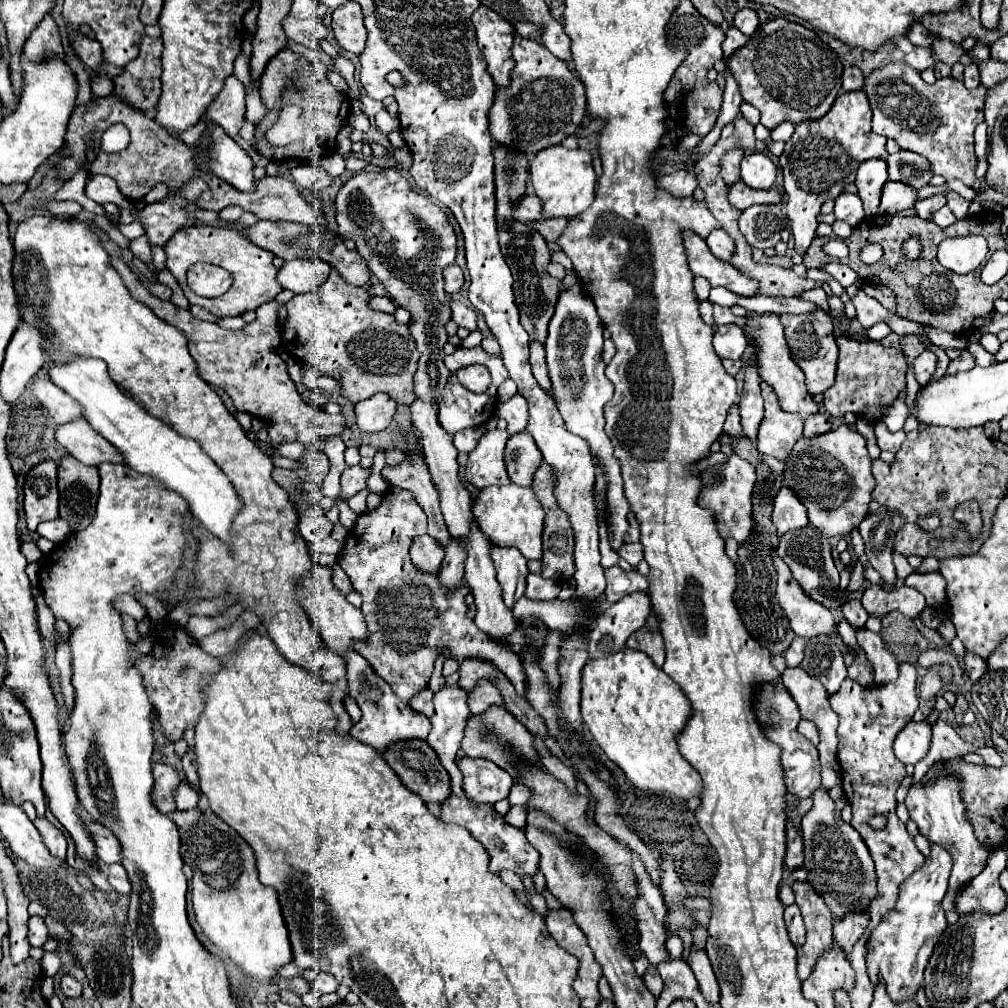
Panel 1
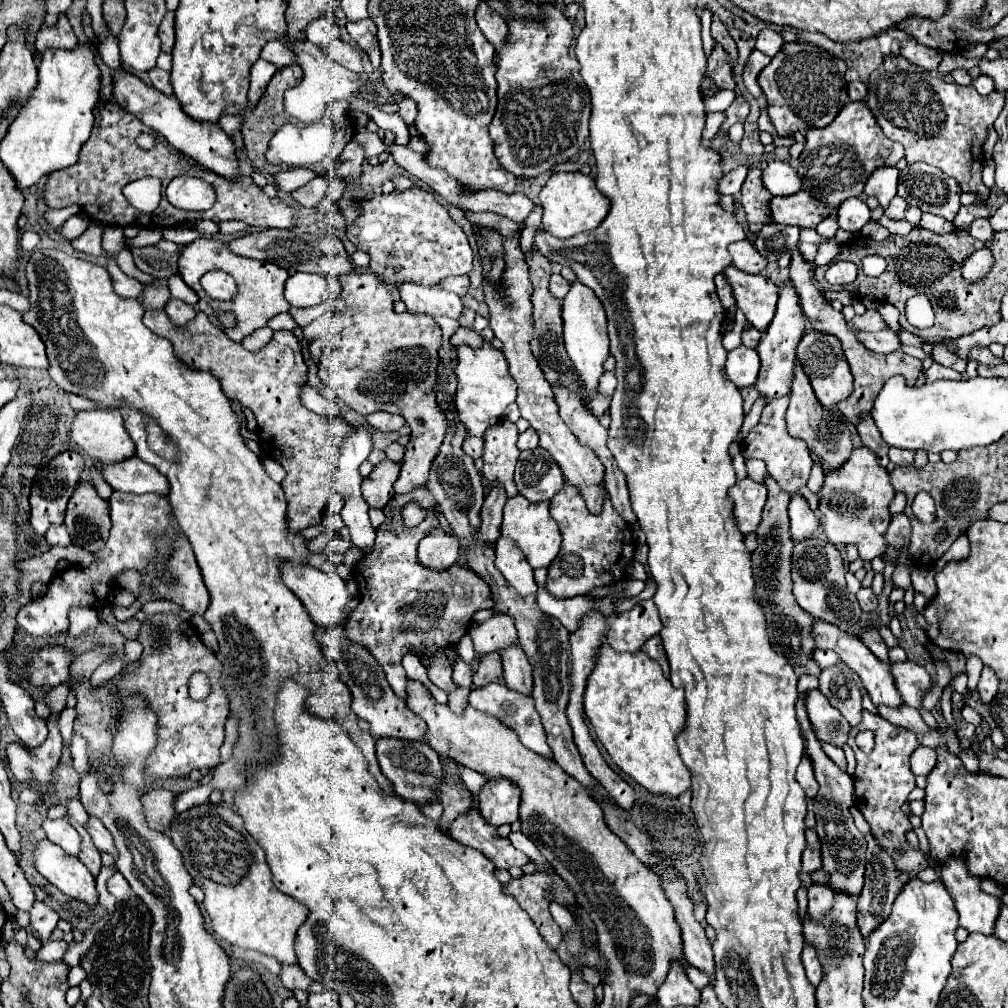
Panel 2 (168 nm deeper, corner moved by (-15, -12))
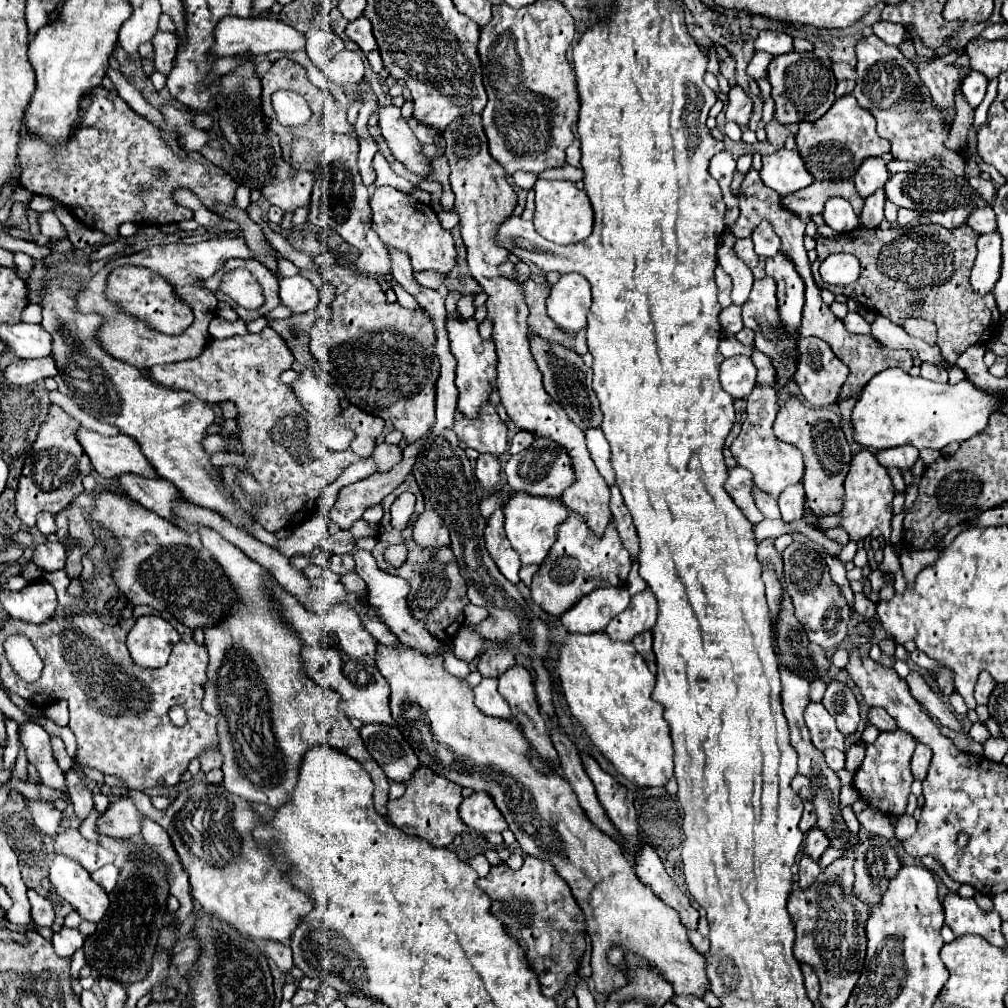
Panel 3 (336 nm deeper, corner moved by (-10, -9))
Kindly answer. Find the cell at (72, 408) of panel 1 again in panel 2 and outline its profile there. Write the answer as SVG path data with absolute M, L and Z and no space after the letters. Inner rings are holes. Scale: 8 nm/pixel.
M81 410L73 420L71 440L81 446L91 460L115 464L135 456L135 444L123 428L123 418L117 410Z

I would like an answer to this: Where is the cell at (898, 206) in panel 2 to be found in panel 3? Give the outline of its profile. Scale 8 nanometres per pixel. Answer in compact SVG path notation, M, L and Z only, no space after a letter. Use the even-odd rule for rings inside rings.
M878 189L874 195L870 195L866 199L866 205L862 209L862 215L860 215L860 225L862 227L868 227L868 229L874 229L882 223L884 219L884 203L886 203L886 195L884 195L884 189Z

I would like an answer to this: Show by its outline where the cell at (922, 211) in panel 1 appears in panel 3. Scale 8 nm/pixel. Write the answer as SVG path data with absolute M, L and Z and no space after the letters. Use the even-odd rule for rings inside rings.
M984 207L984 209L972 209L970 215L966 217L966 225L976 231L976 233L990 233L996 231L996 219L994 219L994 211L992 207Z

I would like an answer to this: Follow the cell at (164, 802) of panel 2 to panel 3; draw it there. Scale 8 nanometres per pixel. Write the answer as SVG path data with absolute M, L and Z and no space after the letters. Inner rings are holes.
M120 797L114 803L110 803L102 817L98 817L96 827L108 837L128 839L140 835L142 819L144 815L136 809L132 797Z

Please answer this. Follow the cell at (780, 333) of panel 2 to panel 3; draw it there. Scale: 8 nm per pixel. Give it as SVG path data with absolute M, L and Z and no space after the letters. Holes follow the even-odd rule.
M782 253L766 259L766 275L778 283L778 313L784 331L798 337L798 325L804 305L804 281L798 277L794 265Z

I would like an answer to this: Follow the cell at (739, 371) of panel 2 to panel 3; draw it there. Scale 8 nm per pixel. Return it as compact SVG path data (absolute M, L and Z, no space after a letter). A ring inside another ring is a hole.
M734 355L720 365L720 383L734 397L748 397L756 383L756 367L750 357Z

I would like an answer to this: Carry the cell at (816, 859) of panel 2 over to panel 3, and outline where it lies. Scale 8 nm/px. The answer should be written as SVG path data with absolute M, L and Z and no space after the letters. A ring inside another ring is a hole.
M812 827L808 833L806 833L806 841L804 841L804 855L808 855L810 859L818 861L820 855L828 849L828 841L826 841L826 835L818 829L818 827Z

